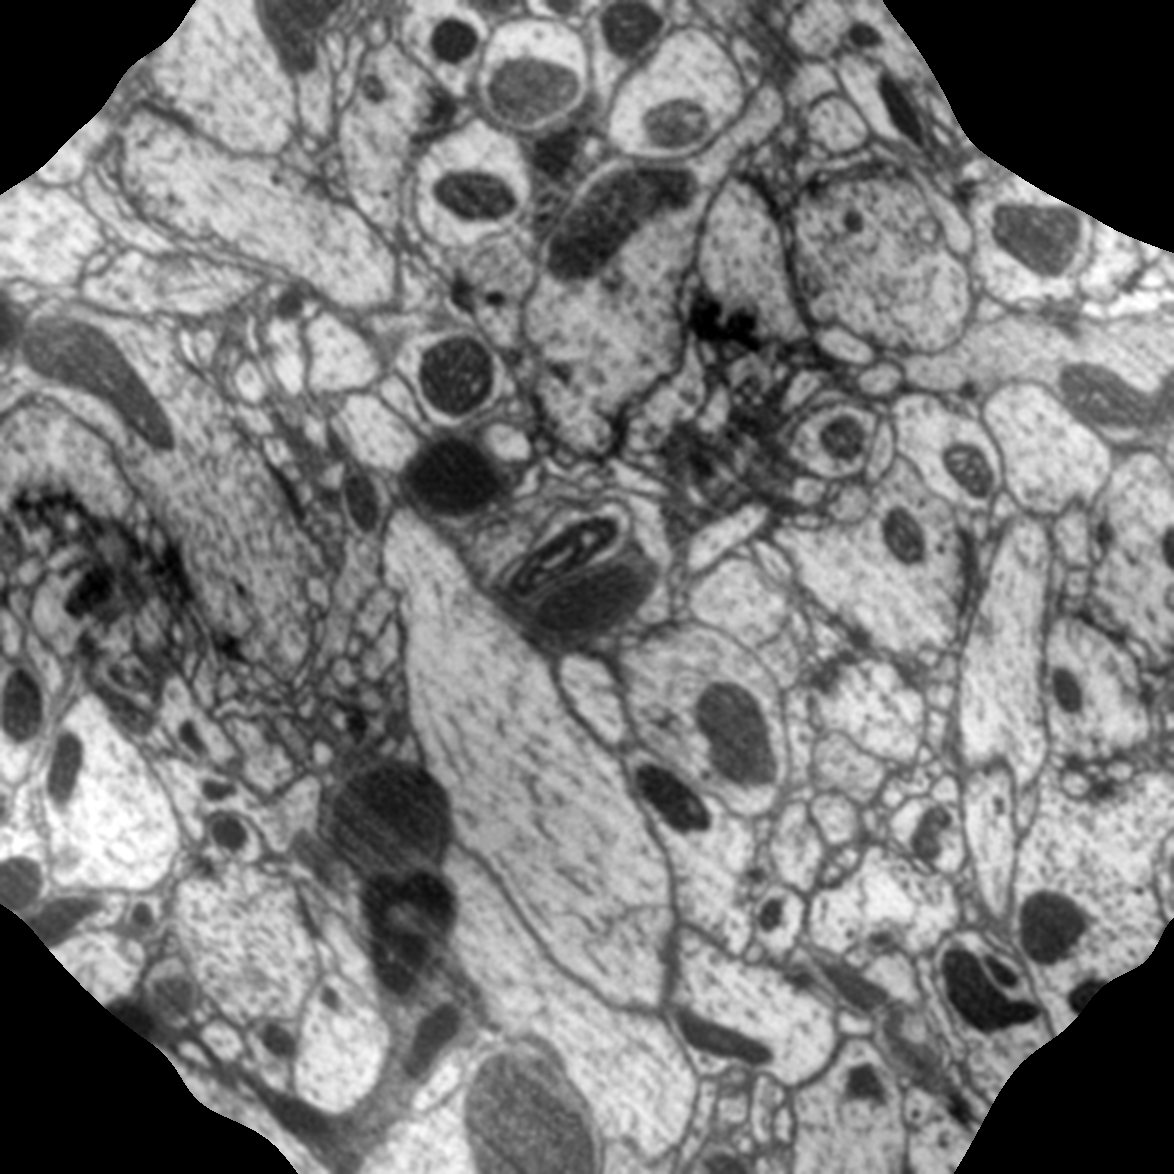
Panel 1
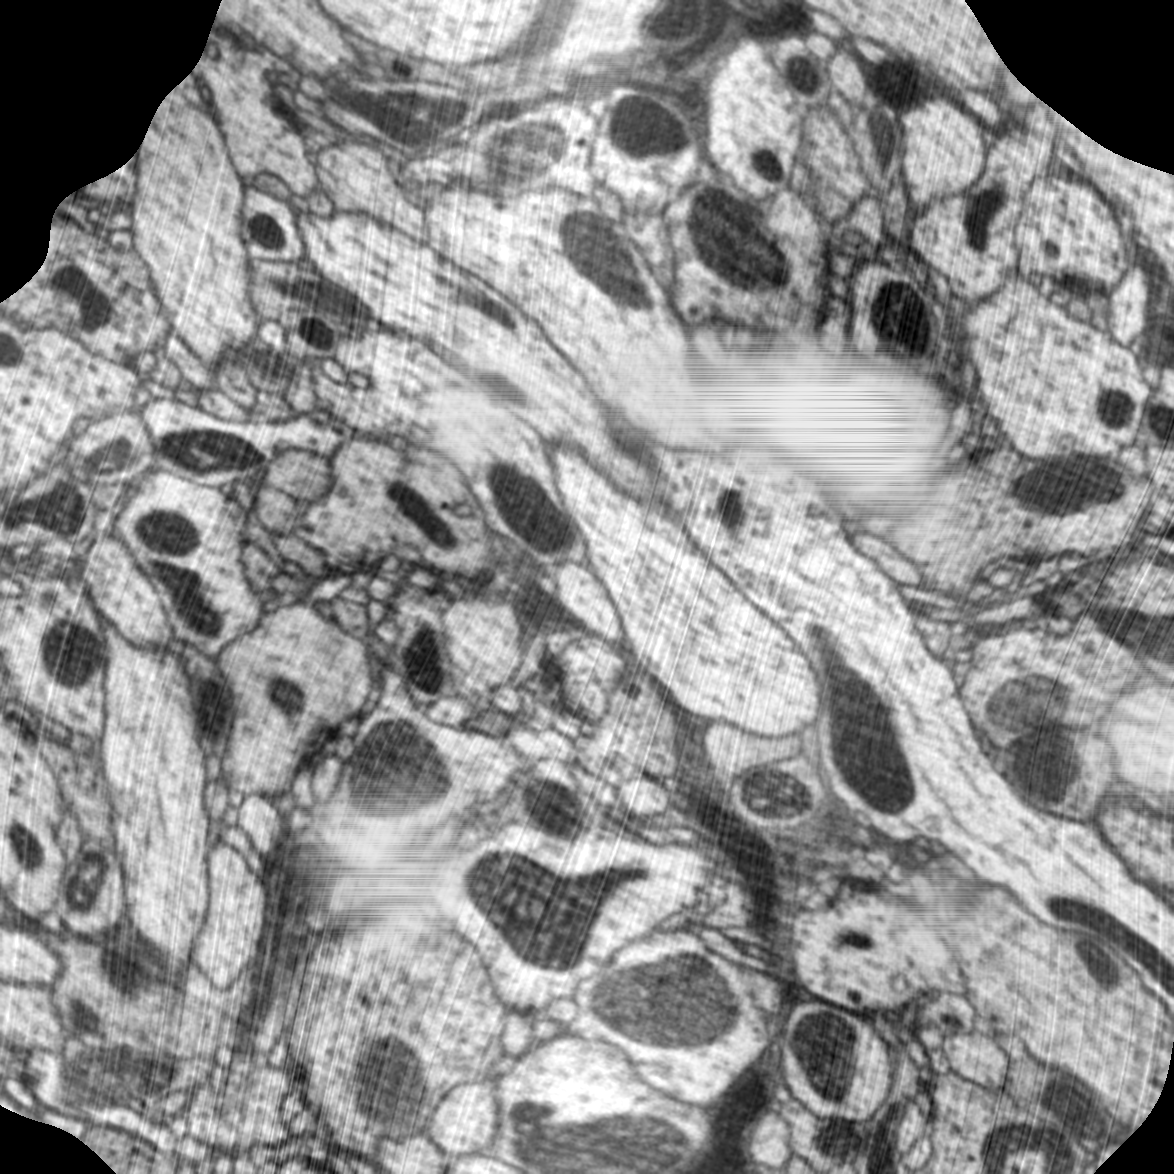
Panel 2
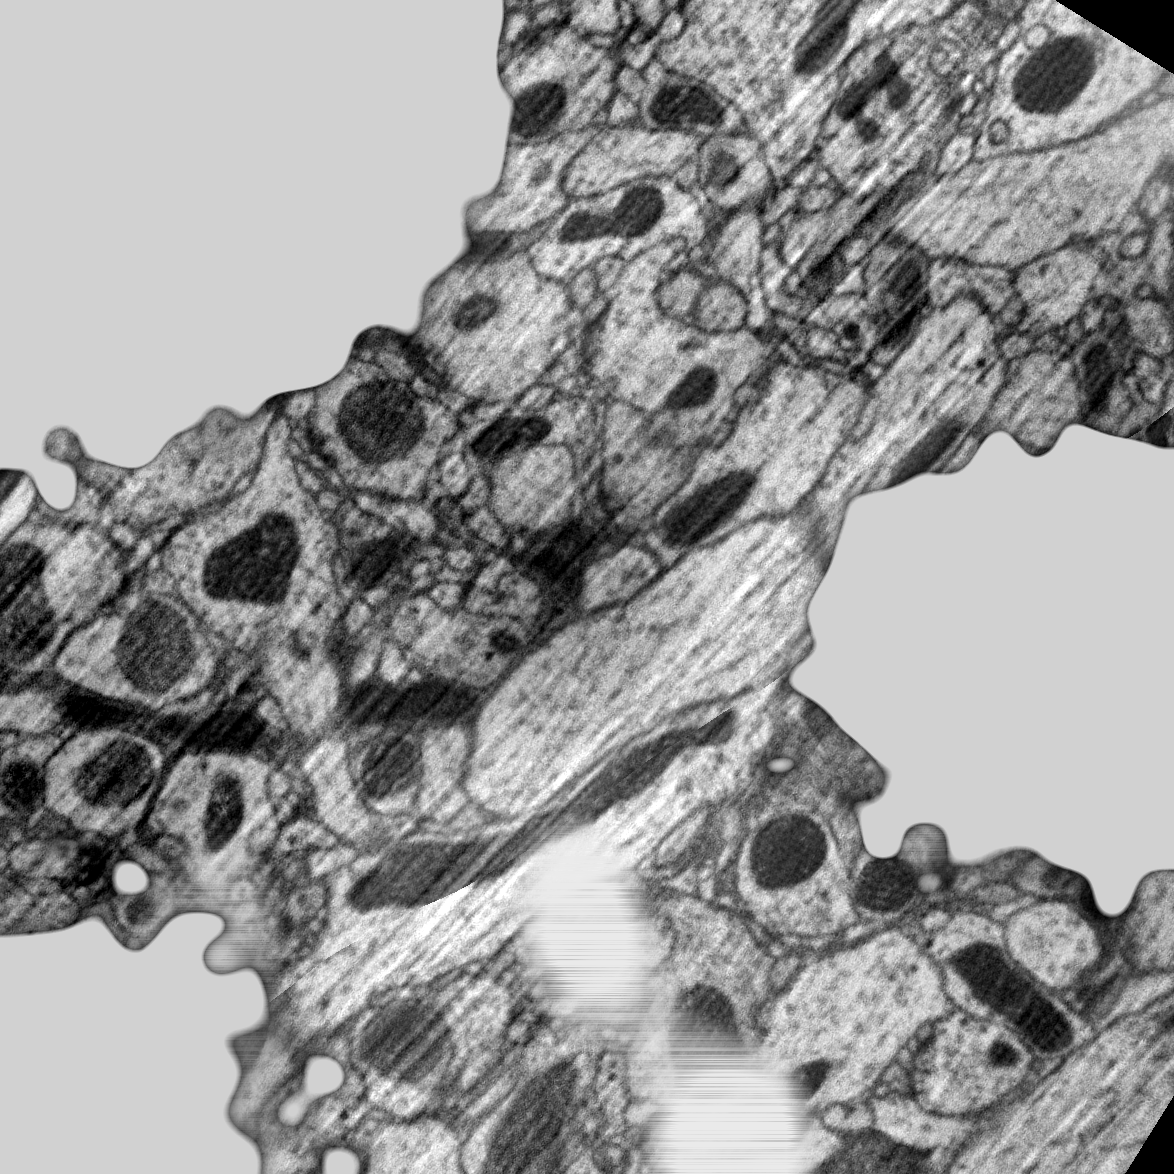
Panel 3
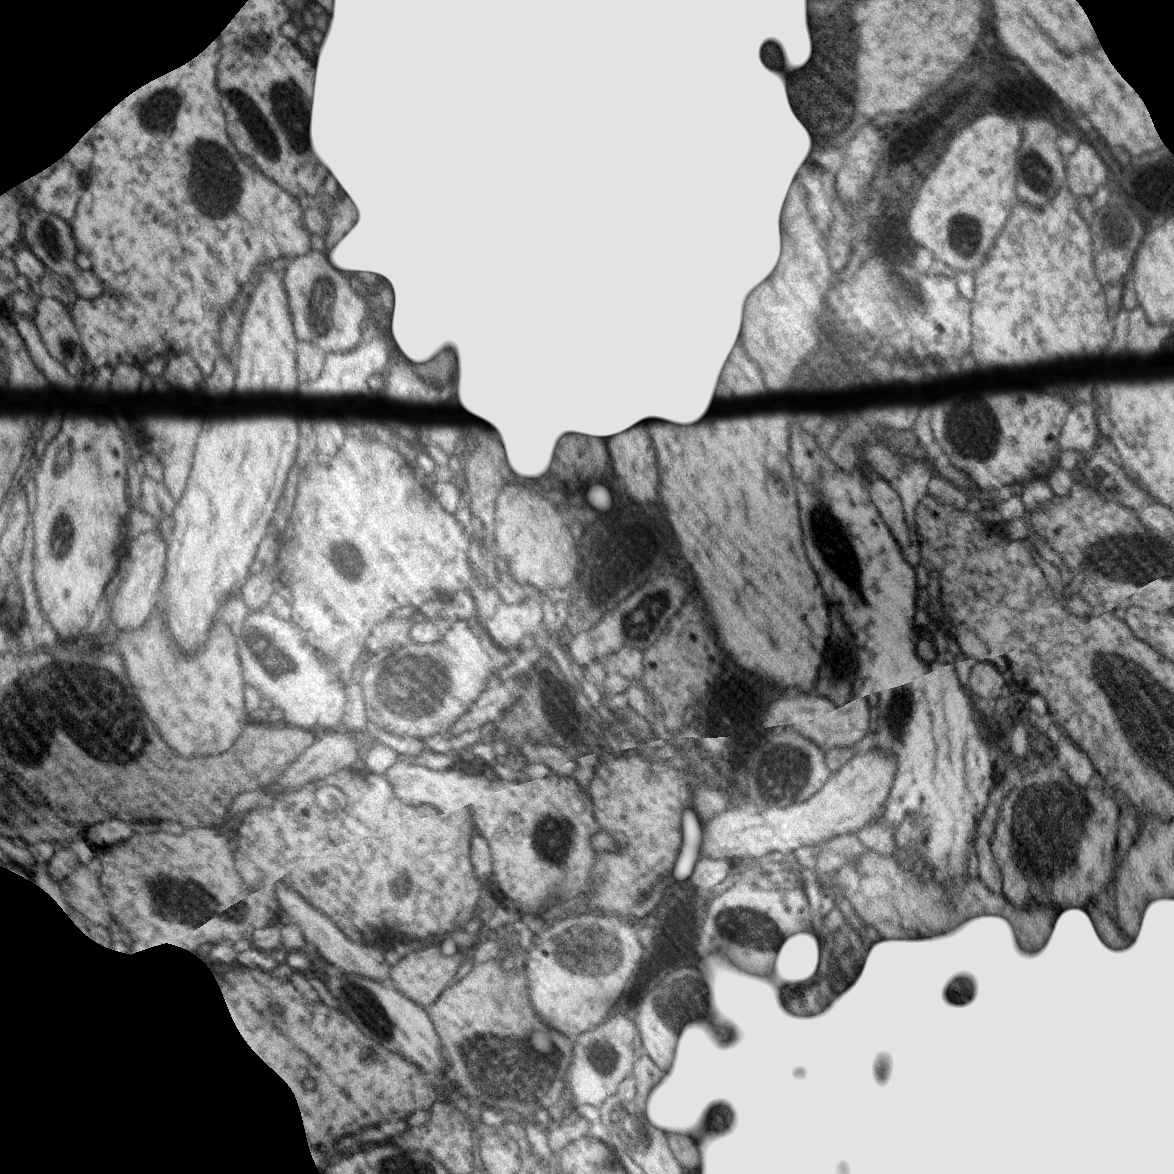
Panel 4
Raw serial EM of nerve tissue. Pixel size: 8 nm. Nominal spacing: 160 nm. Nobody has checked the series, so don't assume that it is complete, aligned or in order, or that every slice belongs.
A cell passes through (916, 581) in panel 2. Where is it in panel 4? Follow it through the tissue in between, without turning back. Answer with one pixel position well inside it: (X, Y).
(885, 499)

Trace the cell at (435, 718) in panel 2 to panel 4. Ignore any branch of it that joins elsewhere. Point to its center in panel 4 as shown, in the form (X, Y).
(507, 625)

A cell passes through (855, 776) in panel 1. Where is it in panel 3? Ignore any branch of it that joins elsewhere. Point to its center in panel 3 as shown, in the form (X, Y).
(677, 296)

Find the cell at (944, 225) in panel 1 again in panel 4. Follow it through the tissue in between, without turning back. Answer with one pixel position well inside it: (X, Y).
(339, 949)

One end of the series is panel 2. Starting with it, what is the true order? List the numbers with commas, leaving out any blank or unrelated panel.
2, 3, 4, 1

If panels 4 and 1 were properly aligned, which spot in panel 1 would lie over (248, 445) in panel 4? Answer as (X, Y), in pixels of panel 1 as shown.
(1004, 631)

